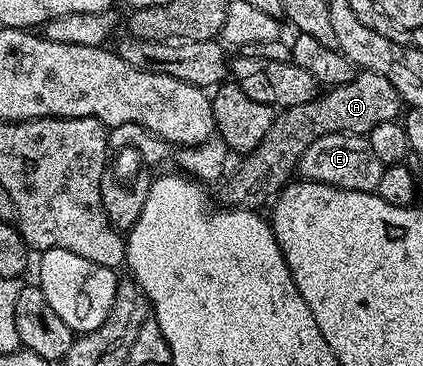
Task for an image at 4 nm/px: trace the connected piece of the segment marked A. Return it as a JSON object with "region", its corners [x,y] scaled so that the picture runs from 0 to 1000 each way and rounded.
{"region":[[[851,189],[835,216],[818,221],[818,232],[768,246],[749,257],[745,270],[723,276],[723,287],[669,295],[645,322],[638,352],[629,352],[629,374],[619,374],[608,402],[570,432],[577,437],[567,459],[548,481],[537,481],[539,503],[520,533],[530,552],[522,557],[548,571],[615,571],[622,555],[641,557],[693,486],[714,418],[723,418],[723,407],[742,396],[752,374],[790,363],[868,374],[884,342],[903,342],[903,331],[924,325],[943,328],[950,314],[946,292],[950,273],[941,243],[931,243],[931,232],[922,232],[903,199]]]}

